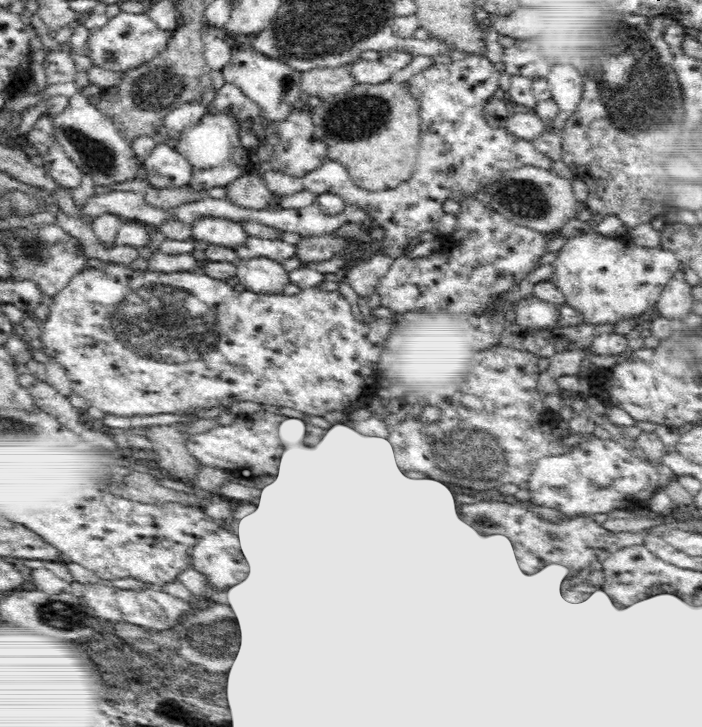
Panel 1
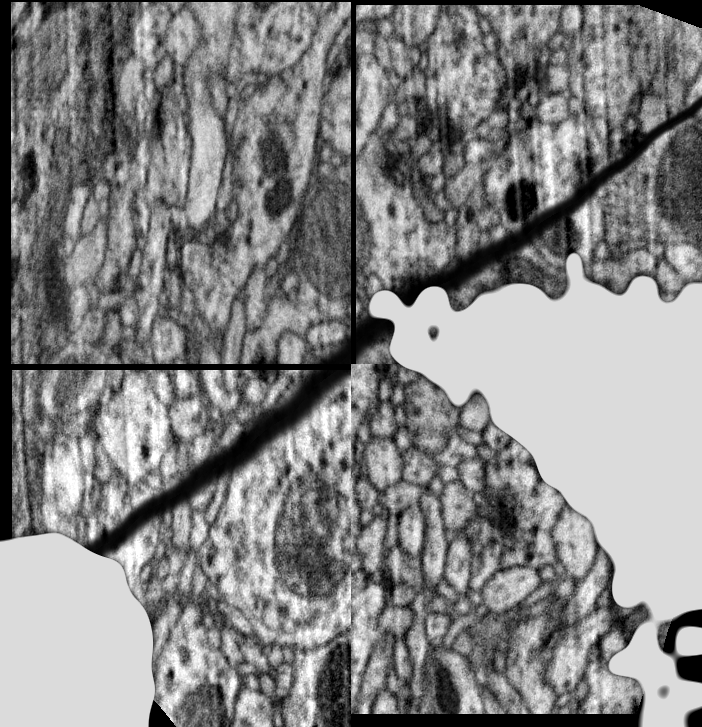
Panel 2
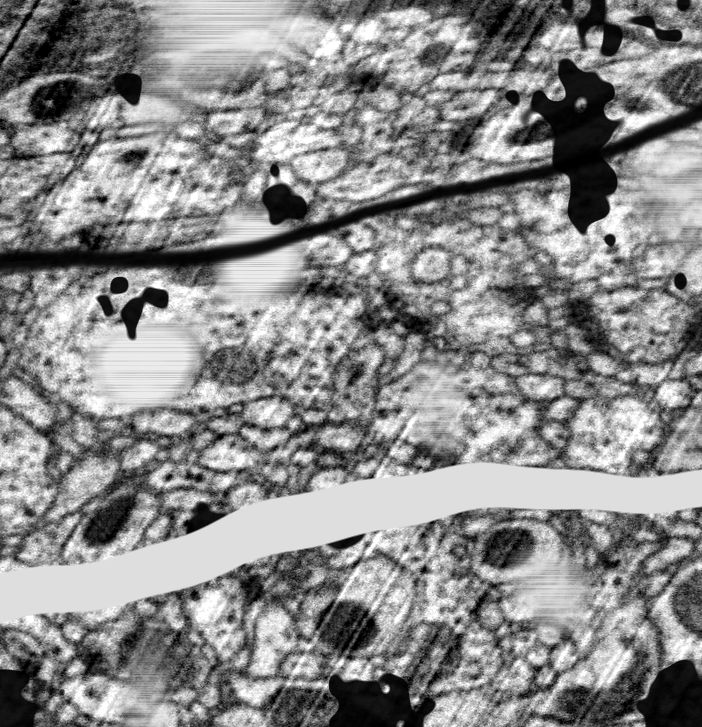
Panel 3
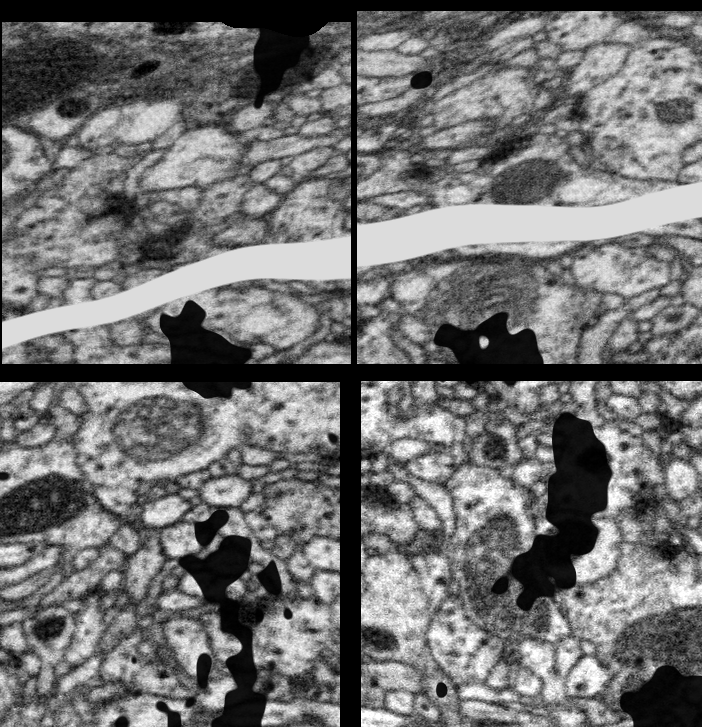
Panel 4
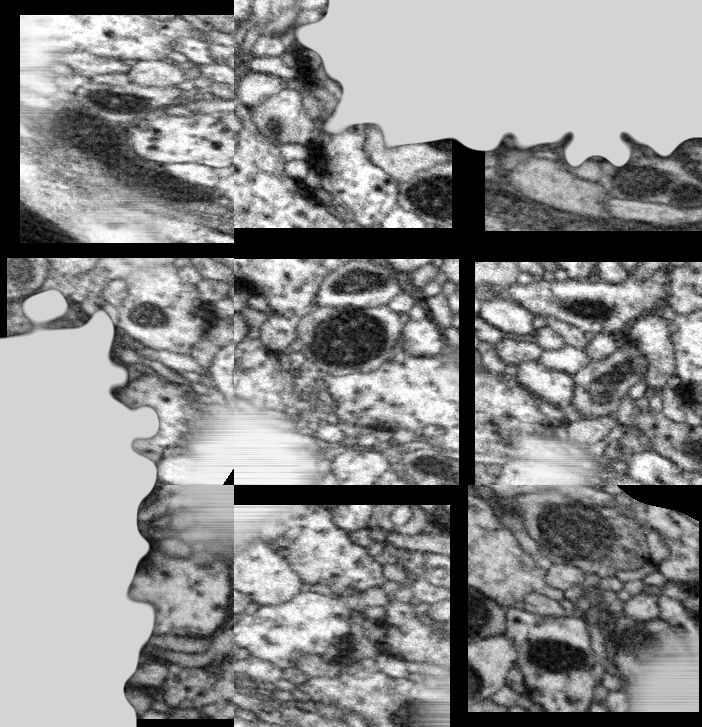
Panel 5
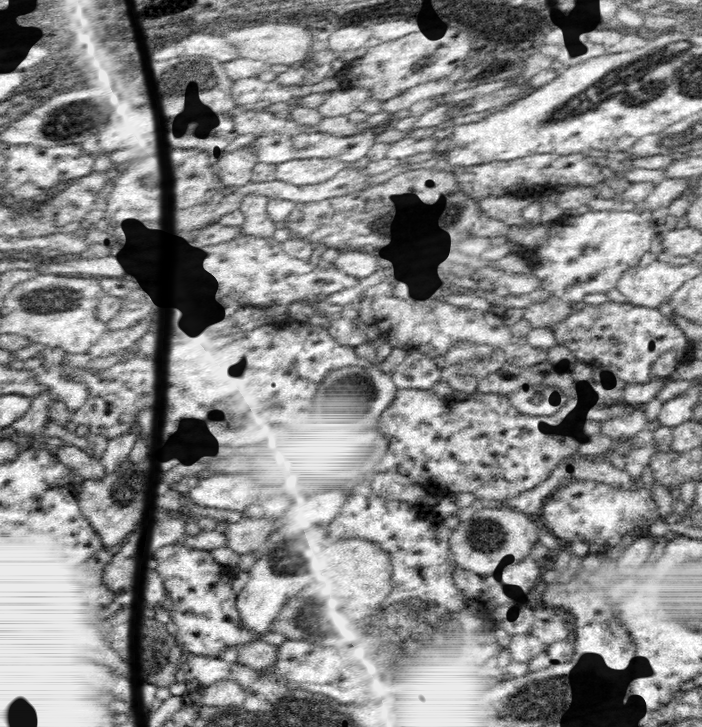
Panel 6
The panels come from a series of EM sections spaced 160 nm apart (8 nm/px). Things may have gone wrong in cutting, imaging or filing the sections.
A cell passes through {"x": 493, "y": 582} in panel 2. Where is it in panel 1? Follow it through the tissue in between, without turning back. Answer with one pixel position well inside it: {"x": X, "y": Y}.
{"x": 187, "y": 114}

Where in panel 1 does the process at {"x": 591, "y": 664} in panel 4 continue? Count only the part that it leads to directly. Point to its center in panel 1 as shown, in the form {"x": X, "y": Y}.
{"x": 566, "y": 85}

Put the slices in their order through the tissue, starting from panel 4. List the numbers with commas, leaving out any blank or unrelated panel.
4, 2, 1, 3, 6, 5

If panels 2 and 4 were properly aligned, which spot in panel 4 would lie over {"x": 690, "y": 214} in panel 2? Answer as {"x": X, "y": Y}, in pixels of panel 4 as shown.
{"x": 624, "y": 661}

